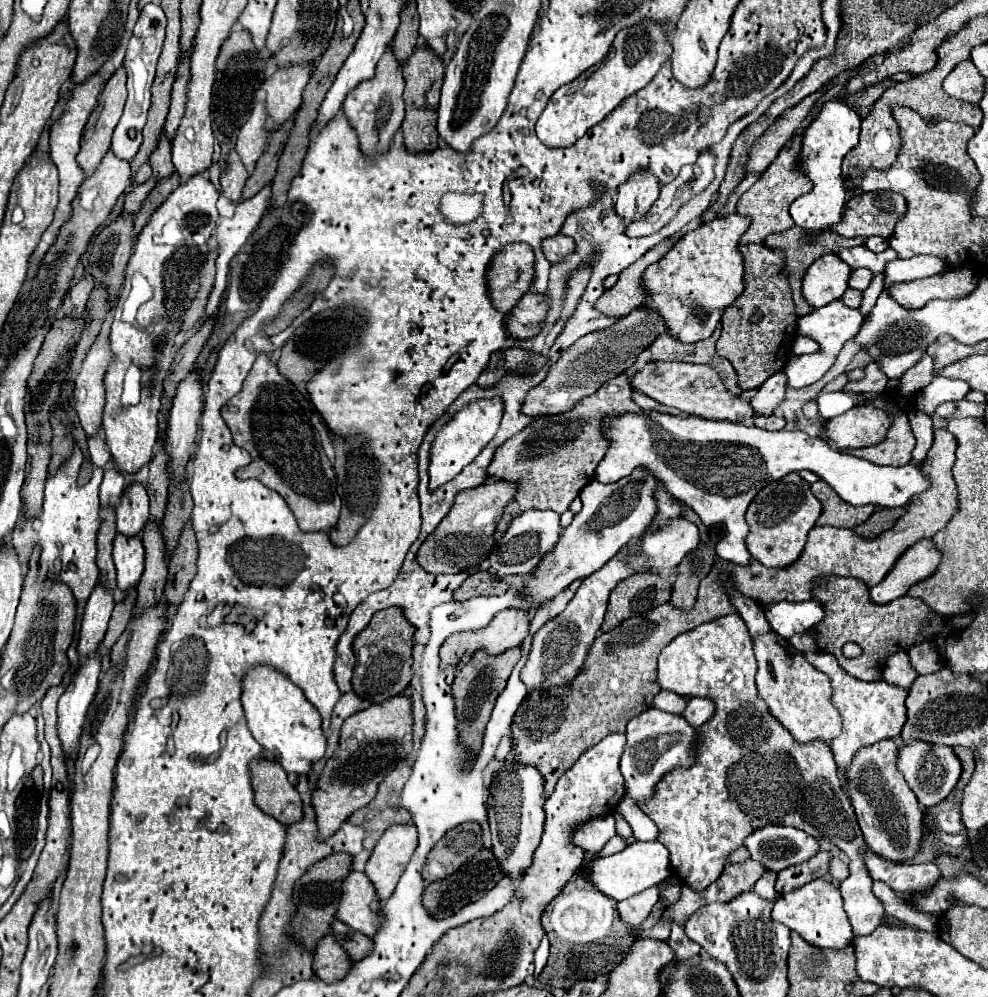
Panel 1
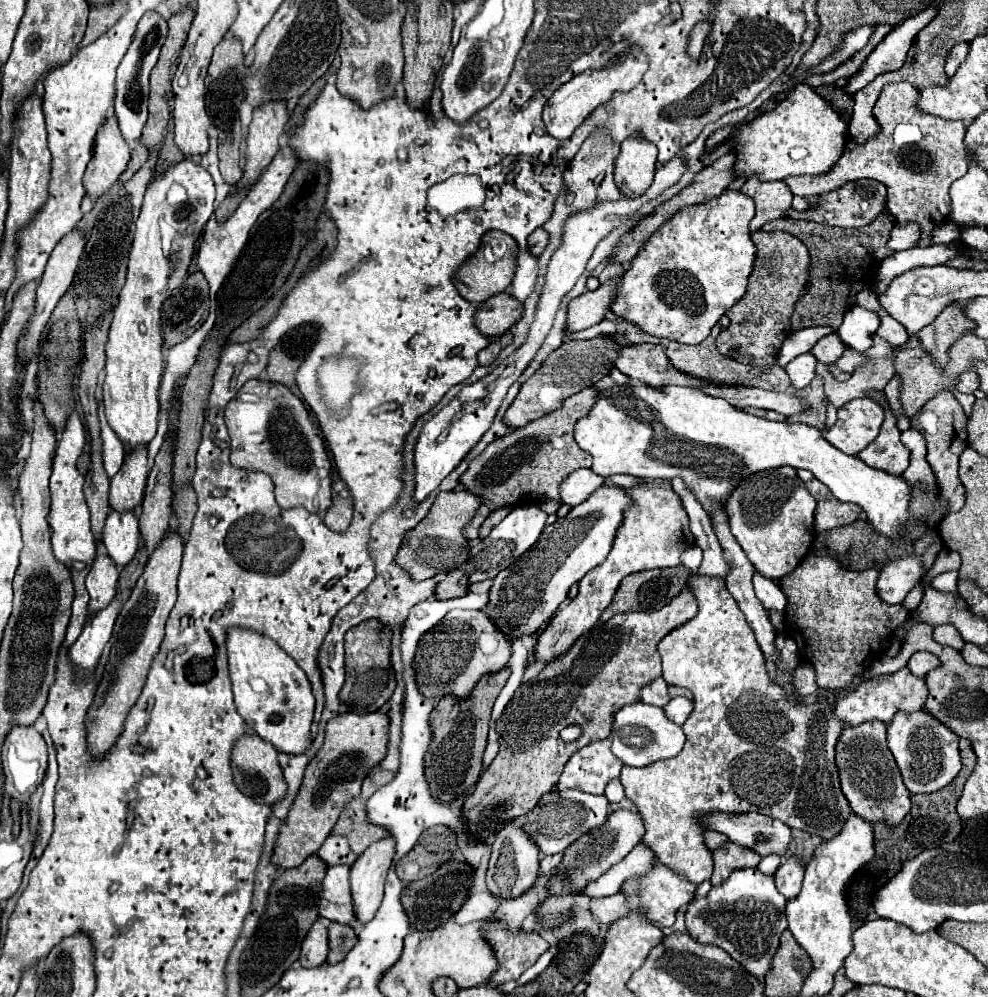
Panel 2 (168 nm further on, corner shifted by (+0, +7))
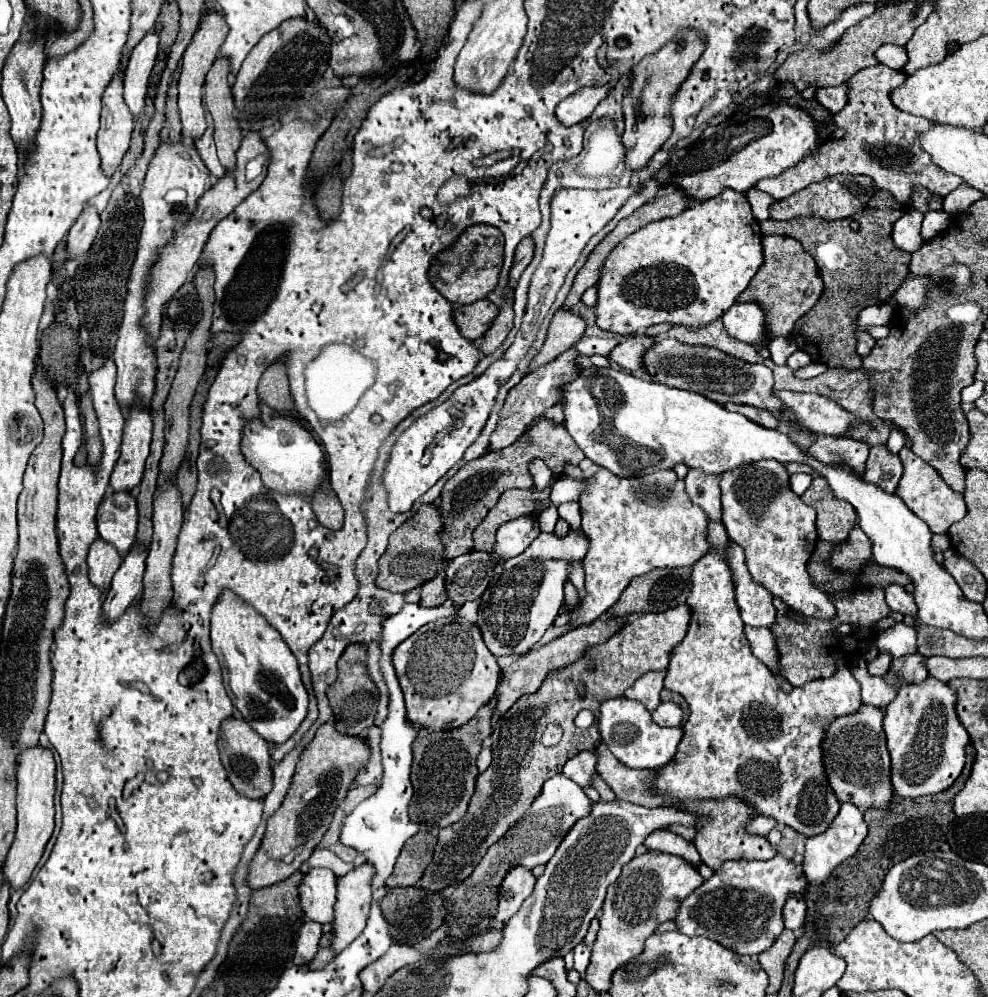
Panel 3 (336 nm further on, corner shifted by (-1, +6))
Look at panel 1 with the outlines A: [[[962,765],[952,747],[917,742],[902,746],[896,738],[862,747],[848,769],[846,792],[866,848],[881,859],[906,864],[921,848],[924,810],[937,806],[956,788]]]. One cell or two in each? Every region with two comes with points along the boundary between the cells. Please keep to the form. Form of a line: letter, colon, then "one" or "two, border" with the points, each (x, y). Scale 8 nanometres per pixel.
A: two, border (900, 745), (897, 749), (897, 768), (923, 810)

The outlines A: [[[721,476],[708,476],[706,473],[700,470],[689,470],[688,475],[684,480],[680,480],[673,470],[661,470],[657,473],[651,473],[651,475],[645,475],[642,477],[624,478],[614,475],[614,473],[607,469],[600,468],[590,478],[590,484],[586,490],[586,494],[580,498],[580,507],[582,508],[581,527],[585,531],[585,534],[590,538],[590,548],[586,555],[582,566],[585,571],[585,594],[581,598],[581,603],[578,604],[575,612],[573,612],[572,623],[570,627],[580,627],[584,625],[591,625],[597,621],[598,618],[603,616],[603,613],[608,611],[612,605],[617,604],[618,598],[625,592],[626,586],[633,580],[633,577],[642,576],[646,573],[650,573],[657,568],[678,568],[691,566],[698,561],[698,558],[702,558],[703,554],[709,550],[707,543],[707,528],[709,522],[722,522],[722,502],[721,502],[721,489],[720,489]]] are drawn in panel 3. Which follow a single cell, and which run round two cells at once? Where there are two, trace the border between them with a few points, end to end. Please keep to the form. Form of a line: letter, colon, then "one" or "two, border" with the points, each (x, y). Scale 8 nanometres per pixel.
A: two, border (683, 480), (685, 492), (689, 499), (701, 509), (709, 521)

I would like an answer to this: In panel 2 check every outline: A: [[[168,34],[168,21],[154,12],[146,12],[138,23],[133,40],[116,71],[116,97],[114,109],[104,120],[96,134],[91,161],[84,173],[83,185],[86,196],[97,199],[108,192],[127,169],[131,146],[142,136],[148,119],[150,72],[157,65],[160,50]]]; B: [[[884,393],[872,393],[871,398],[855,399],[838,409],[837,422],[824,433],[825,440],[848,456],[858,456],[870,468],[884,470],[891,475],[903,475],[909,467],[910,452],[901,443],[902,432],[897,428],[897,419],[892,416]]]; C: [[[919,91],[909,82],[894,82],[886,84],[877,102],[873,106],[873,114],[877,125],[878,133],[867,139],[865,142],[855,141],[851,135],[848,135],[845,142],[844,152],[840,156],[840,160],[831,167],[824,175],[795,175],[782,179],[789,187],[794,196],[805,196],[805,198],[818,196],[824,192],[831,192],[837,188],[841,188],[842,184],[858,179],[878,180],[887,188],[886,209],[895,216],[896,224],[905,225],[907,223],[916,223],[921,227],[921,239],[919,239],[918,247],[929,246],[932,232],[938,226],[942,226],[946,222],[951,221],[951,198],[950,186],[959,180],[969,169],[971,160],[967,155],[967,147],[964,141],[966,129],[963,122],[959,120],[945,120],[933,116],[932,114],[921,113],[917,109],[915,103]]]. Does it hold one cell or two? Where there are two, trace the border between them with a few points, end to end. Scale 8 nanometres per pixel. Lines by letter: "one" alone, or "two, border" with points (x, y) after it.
A: two, border (113, 112), (117, 118), (117, 127), (122, 138), (130, 146)
B: two, border (871, 399), (881, 407), (883, 420), (878, 434), (858, 455)
C: one

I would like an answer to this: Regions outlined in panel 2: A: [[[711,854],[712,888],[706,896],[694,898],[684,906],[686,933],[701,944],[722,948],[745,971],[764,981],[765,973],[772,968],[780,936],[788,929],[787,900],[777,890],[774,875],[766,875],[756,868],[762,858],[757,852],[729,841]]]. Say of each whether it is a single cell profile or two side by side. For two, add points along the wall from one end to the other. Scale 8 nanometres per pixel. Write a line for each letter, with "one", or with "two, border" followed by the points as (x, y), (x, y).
A: two, border (755, 867), (735, 869), (726, 879), (712, 886)

